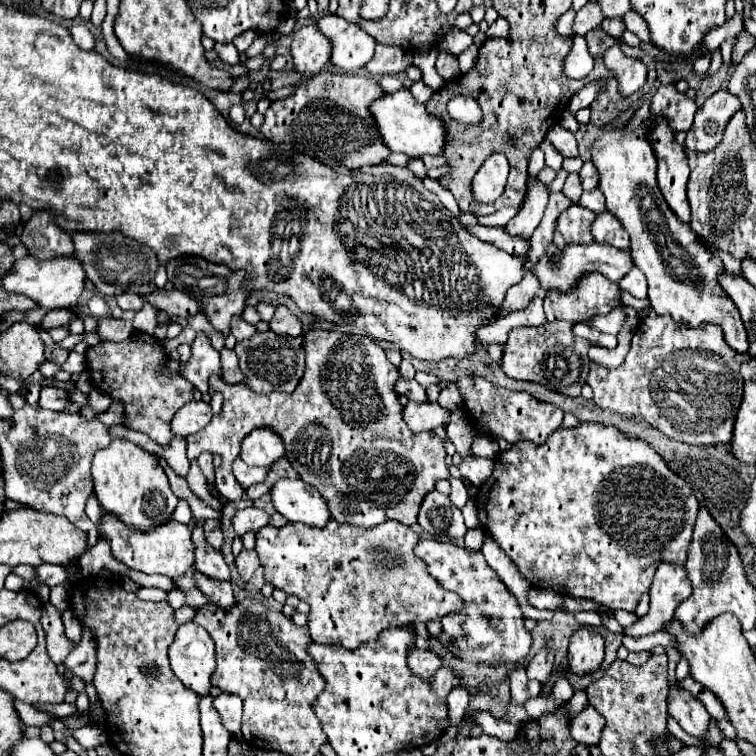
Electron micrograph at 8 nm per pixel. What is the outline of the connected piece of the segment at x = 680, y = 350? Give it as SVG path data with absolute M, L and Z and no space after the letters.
M652 308L644 320L640 320L630 352L626 360L614 368L602 368L590 364L586 382L594 390L594 402L602 410L612 410L646 420L650 426L658 428L672 440L688 444L726 444L732 440L736 414L742 402L742 378L740 364L748 360L748 352L736 352L724 342L724 332L716 324L702 324L698 328L688 328L684 322L676 322L666 316L658 316Z

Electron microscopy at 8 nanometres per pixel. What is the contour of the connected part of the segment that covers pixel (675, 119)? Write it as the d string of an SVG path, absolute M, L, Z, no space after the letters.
M664 84L654 94L650 110L652 110L654 116L662 114L670 122L670 126L676 132L680 132L680 130L690 130L692 128L694 114L698 110L698 106L686 94L678 92L674 84Z

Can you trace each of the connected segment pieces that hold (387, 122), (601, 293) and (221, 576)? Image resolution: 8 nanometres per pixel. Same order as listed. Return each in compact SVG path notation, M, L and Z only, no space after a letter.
M398 90L394 94L386 94L384 98L378 98L372 102L370 106L378 130L382 134L382 140L386 142L386 146L392 152L404 152L410 158L420 158L424 154L430 156L440 156L444 154L444 148L448 144L448 132L446 132L446 124L438 118L426 112L426 106L420 104L410 90Z
M588 272L568 292L550 290L544 298L548 322L570 320L580 322L596 314L608 314L620 306L620 288L608 278Z
M196 526L192 530L192 542L194 542L194 568L216 580L230 580L230 570L224 562L222 552L208 546L202 526Z

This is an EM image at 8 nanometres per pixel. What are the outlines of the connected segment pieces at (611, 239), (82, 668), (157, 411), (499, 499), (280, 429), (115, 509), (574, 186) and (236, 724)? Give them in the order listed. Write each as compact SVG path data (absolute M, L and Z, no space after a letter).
M608 210L596 216L592 224L592 236L598 244L610 244L620 250L628 250L628 232L620 224L620 220L616 220L616 216Z
M82 630L82 638L72 654L66 658L66 668L72 670L74 676L84 678L84 682L92 680L96 670L96 638L92 638L92 630Z
M136 332L126 342L100 342L86 352L92 382L98 390L106 392L110 398L118 398L126 404L128 426L132 430L148 434L158 444L170 442L170 420L188 402L194 400L194 386L184 376L174 374L170 380L162 380L162 366L166 362L166 352L162 342L150 334Z
M584 422L576 428L560 428L548 436L548 440L540 446L534 446L532 442L516 442L508 450L500 452L496 456L496 466L492 472L492 478L488 478L476 494L476 510L480 528L490 534L498 546L512 558L512 562L518 566L522 576L536 588L550 588L564 596L578 596L578 598L592 598L600 602L606 608L612 610L634 610L638 606L640 596L650 588L650 568L656 568L660 562L674 562L684 564L686 562L686 548L692 538L694 520L698 512L698 500L692 492L692 488L686 484L682 476L678 476L666 460L648 446L648 442L628 436L626 432L618 430L616 426L608 424L596 424L596 422Z
M310 330L306 336L306 370L292 394L272 392L272 394L256 394L248 388L248 384L224 384L220 378L212 378L210 390L220 390L224 394L224 410L210 420L206 428L200 432L186 436L188 458L194 460L202 452L216 452L222 456L222 466L216 470L216 488L218 492L232 500L241 500L243 489L234 474L232 462L238 458L238 446L244 436L248 436L254 428L266 426L272 428L286 446L286 456L300 478L318 488L320 494L328 500L332 510L332 518L338 522L348 522L364 528L372 528L376 524L398 520L406 526L412 526L418 518L420 504L428 492L434 490L436 480L450 478L448 466L444 464L446 450L442 438L436 434L414 434L404 422L404 406L398 400L394 390L396 380L400 378L398 368L392 366L384 354L384 350L370 338L360 334L342 334L334 330Z
M114 438L108 448L94 454L92 478L94 494L100 506L106 512L120 516L120 520L124 520L128 526L136 526L138 530L148 530L168 522L178 504L178 498L172 494L166 472L158 458L124 438Z
M568 174L566 178L566 184L564 184L564 190L562 190L574 204L578 202L580 194L582 194L582 186L580 186L580 176L578 174Z
M220 694L214 700L214 708L220 712L222 722L228 728L228 732L234 738L240 738L242 736L242 710L244 710L242 698L234 694Z

